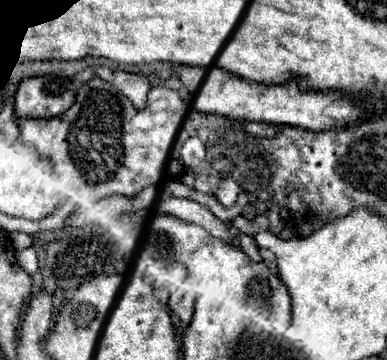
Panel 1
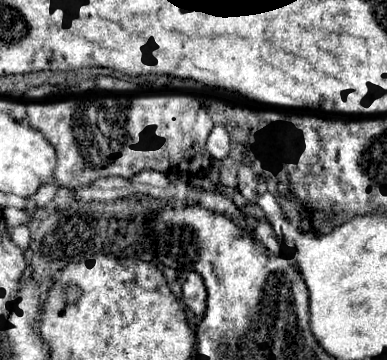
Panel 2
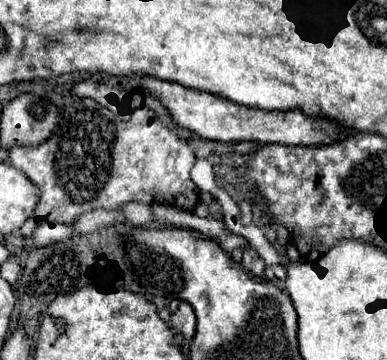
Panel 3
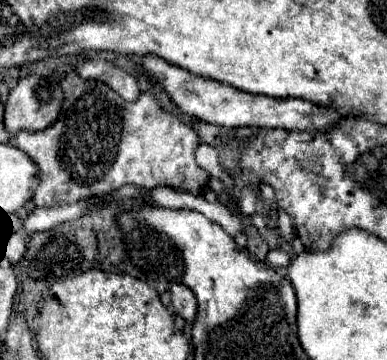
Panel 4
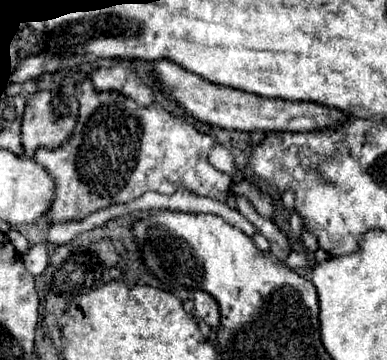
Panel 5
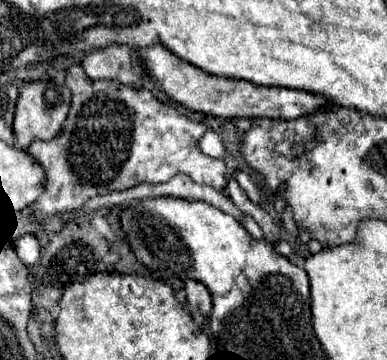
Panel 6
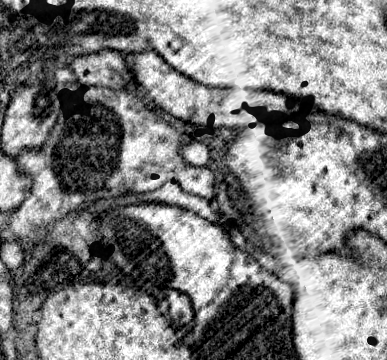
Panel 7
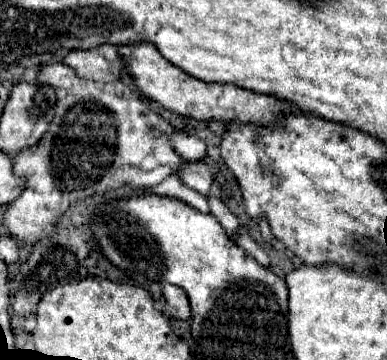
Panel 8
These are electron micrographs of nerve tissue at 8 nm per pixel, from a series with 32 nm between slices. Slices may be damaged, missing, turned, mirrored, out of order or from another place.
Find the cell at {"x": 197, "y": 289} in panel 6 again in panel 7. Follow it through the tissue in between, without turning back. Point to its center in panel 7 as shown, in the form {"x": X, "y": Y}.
{"x": 180, "y": 305}

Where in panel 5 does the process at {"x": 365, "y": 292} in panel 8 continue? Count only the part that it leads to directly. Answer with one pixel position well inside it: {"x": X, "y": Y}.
{"x": 375, "y": 306}

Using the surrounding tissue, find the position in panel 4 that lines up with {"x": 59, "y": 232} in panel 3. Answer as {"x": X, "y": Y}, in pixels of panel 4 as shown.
{"x": 64, "y": 213}

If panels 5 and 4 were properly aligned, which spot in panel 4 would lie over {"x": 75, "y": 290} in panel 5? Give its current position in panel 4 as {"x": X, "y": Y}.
{"x": 51, "y": 279}

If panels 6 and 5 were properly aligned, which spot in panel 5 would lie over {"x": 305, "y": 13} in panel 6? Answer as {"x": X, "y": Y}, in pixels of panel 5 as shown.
{"x": 312, "y": 26}

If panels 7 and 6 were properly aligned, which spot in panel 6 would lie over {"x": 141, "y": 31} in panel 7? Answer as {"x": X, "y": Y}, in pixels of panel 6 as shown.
{"x": 147, "y": 23}

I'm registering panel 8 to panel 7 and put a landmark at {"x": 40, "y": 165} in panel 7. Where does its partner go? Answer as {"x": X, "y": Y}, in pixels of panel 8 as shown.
{"x": 38, "y": 160}

